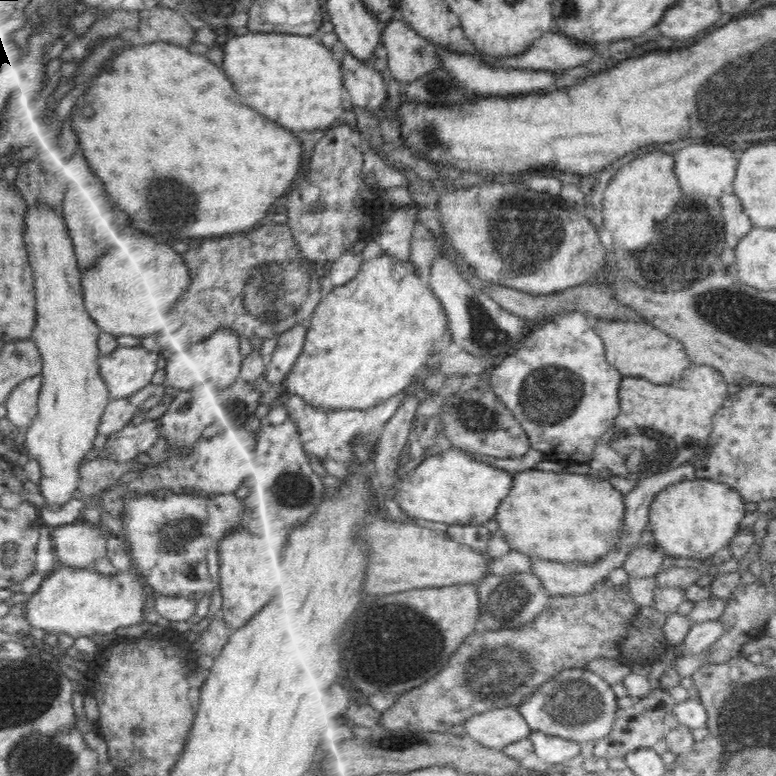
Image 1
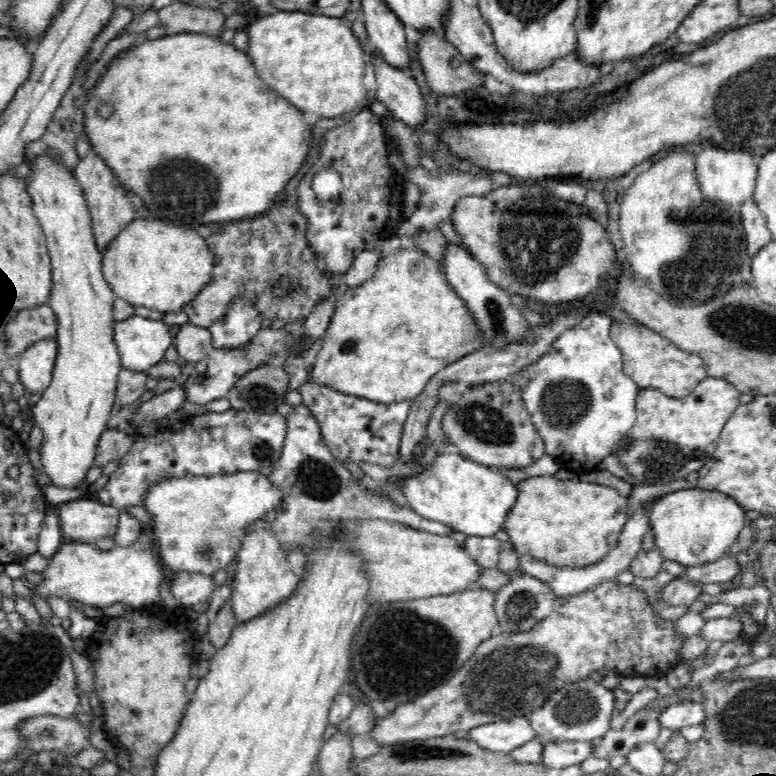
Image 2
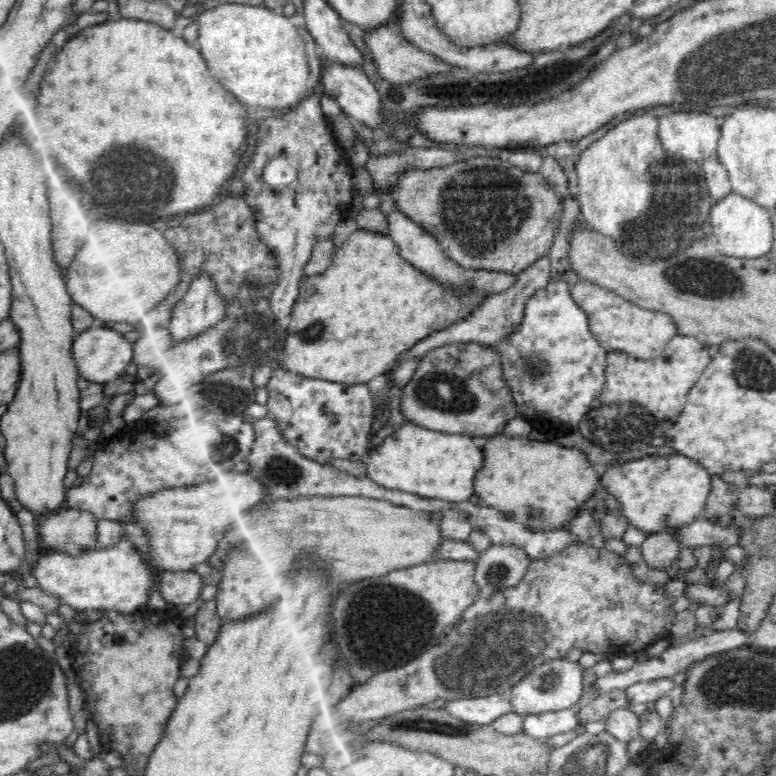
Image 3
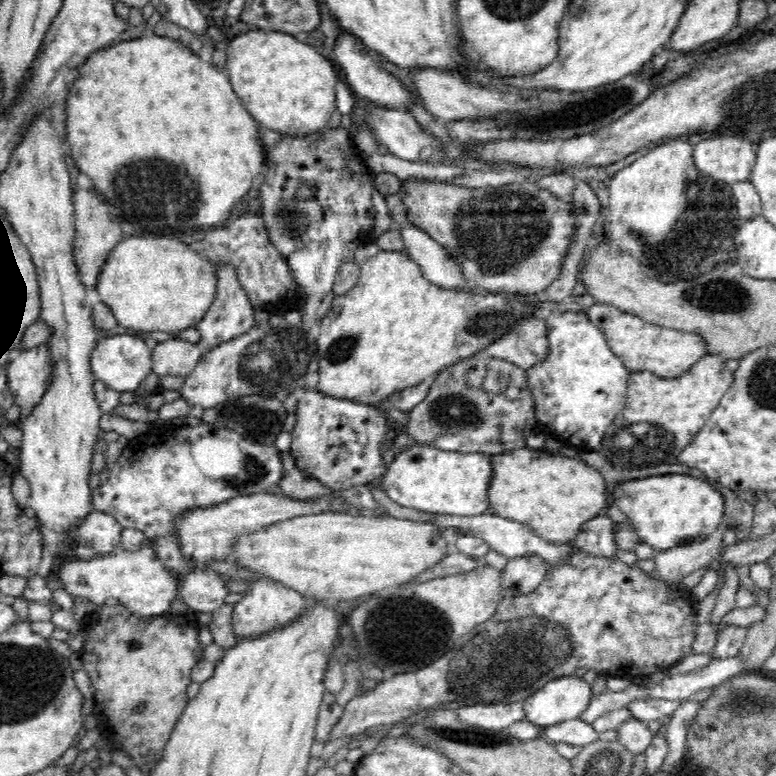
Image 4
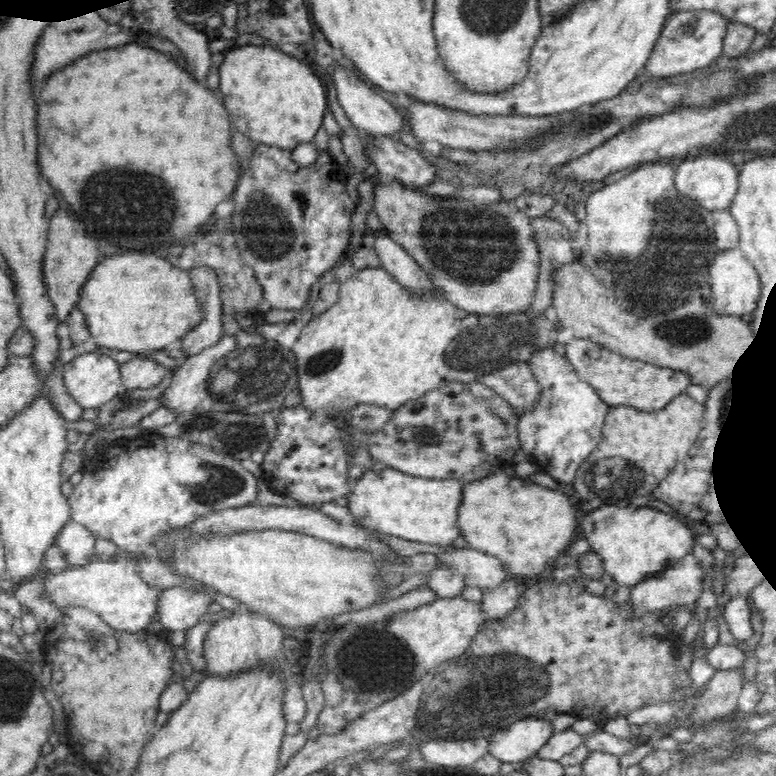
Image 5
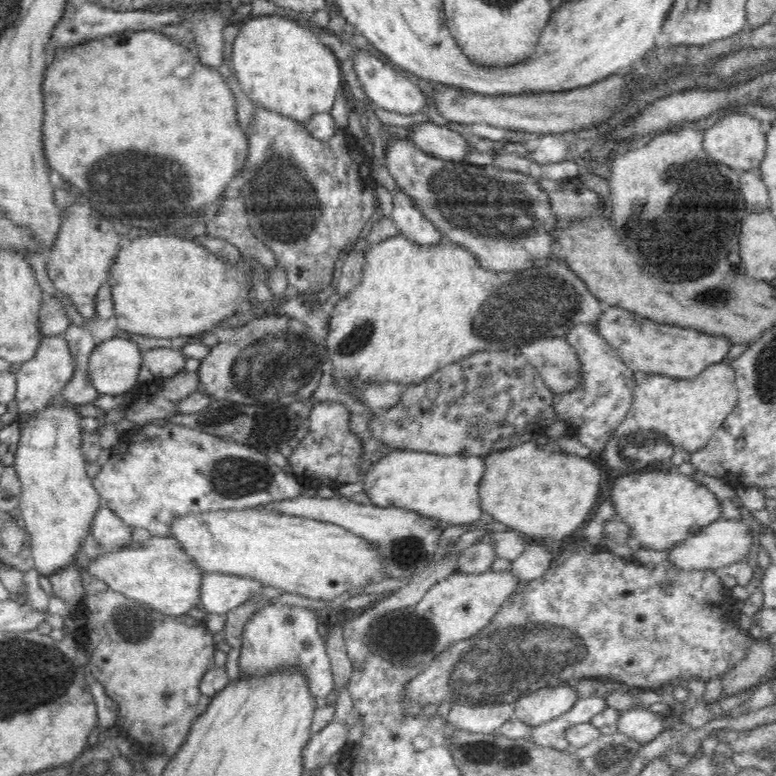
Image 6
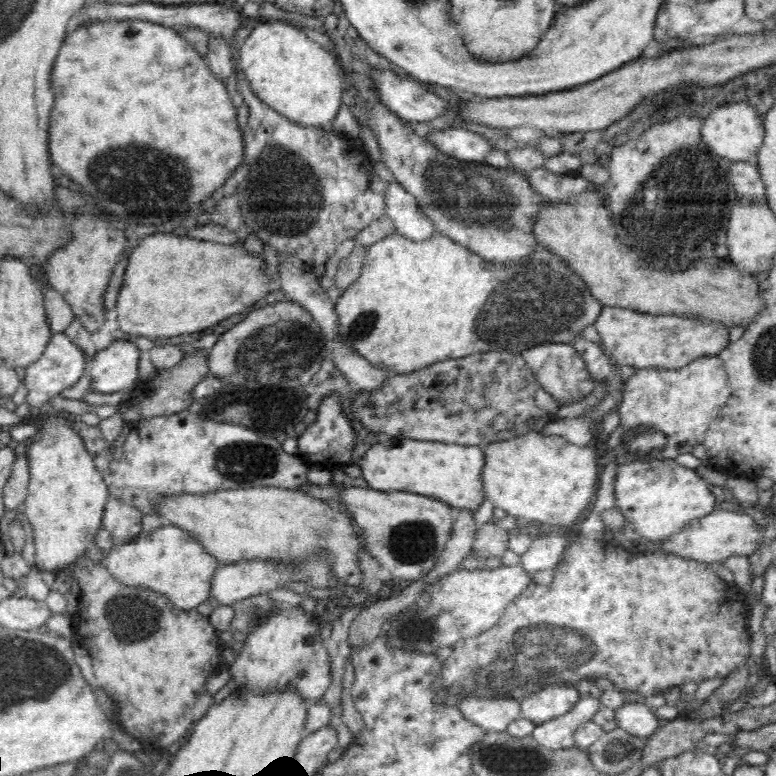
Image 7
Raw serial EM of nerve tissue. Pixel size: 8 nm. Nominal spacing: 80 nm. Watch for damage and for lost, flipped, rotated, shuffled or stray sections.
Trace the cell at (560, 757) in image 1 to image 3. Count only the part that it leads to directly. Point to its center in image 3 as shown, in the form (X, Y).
(541, 726)

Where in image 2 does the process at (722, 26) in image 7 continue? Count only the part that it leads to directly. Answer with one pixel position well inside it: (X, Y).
(721, 8)

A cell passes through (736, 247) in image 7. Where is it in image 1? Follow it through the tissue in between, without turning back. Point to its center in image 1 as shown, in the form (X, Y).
(767, 259)

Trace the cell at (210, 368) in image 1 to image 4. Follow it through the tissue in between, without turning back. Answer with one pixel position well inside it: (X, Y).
(232, 314)

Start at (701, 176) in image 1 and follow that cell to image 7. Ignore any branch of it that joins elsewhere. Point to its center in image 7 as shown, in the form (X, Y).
(734, 131)

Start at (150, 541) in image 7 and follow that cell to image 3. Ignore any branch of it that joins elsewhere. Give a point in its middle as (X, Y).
(114, 579)

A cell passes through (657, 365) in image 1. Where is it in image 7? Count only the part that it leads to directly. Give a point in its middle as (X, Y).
(637, 340)

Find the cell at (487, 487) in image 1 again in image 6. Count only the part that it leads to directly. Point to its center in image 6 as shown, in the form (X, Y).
(446, 488)

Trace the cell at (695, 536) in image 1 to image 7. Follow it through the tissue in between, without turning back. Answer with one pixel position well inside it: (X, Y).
(662, 498)

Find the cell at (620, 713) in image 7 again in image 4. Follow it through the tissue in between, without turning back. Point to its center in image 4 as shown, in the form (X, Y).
(634, 735)

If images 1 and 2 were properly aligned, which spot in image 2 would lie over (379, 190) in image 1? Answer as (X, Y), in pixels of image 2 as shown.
(400, 189)

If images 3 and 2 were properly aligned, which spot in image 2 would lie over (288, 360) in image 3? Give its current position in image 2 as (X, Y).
(326, 366)

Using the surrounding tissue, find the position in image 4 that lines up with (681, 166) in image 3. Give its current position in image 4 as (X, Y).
(711, 195)

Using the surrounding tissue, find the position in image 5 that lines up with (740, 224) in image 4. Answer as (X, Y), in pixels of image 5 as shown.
(716, 260)

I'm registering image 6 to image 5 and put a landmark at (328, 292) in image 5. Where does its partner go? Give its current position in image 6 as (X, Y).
(352, 271)

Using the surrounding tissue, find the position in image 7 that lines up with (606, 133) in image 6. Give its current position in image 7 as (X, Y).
(605, 130)

